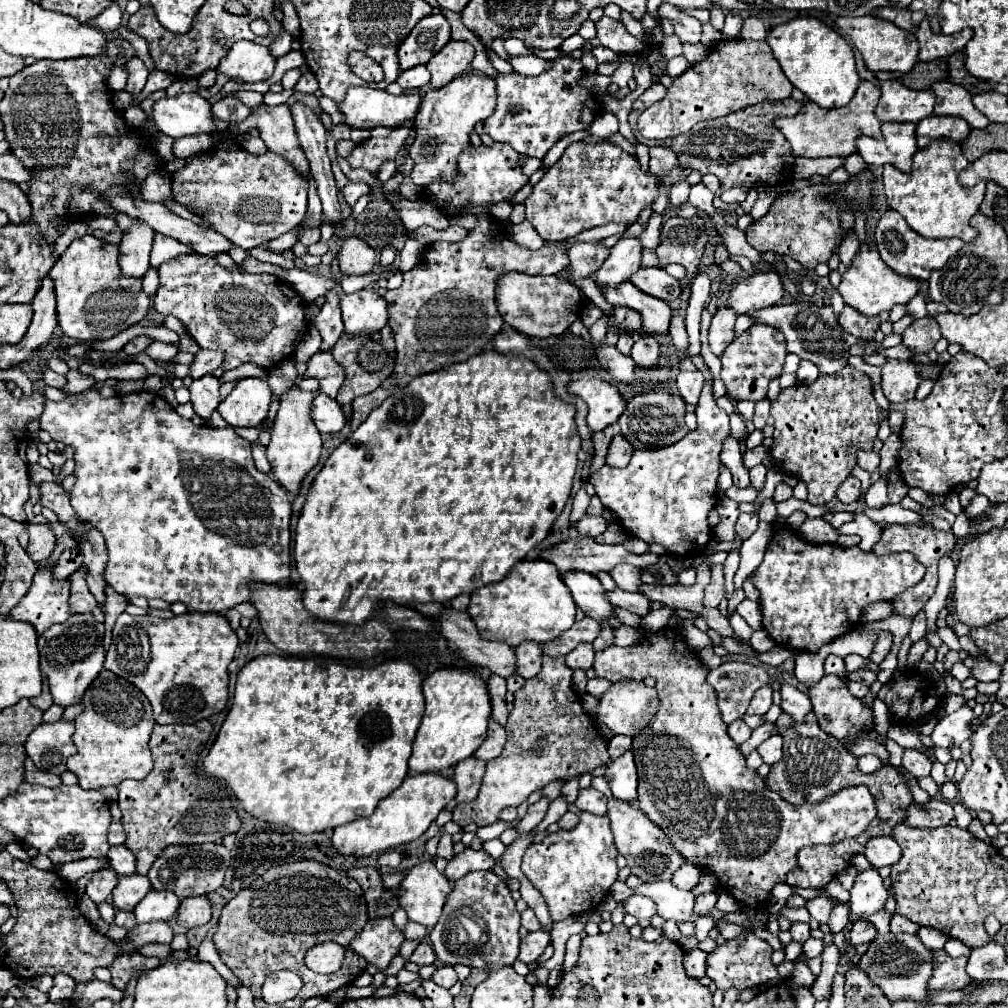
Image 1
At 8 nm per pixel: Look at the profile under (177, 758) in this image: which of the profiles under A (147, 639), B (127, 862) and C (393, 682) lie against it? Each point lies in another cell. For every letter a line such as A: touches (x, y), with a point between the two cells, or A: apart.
A: touches (181, 723)
B: touches (134, 855)
C: touches (227, 789)

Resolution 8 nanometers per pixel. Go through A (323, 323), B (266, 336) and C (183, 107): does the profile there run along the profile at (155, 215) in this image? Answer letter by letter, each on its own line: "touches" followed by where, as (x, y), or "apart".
A: apart
B: touches (203, 254)
C: apart

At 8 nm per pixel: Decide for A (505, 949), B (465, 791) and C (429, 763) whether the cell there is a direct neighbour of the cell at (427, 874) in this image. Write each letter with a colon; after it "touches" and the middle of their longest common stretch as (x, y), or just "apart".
A: touches (442, 907)
B: apart
C: apart

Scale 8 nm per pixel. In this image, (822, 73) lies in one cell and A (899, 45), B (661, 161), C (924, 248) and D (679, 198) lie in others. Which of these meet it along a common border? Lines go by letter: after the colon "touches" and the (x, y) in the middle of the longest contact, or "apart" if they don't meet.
A: touches (845, 37)
B: apart
C: apart
D: apart

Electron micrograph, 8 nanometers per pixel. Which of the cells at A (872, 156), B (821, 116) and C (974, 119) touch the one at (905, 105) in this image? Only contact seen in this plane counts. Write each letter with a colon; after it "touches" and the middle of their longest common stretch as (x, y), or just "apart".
A: touches (899, 122)
B: touches (876, 106)
C: touches (935, 99)

